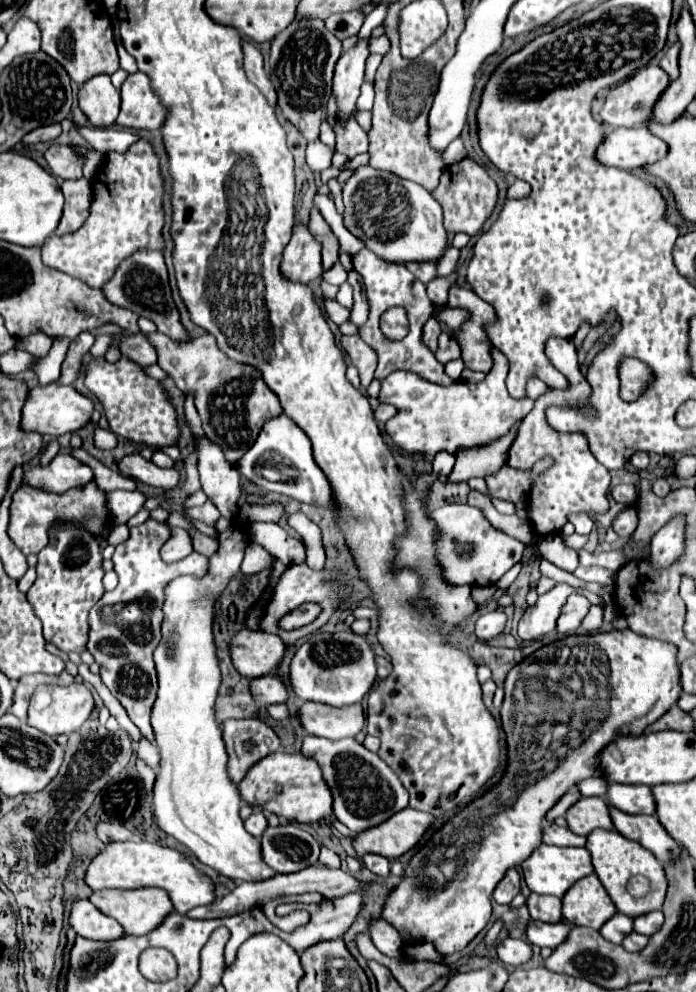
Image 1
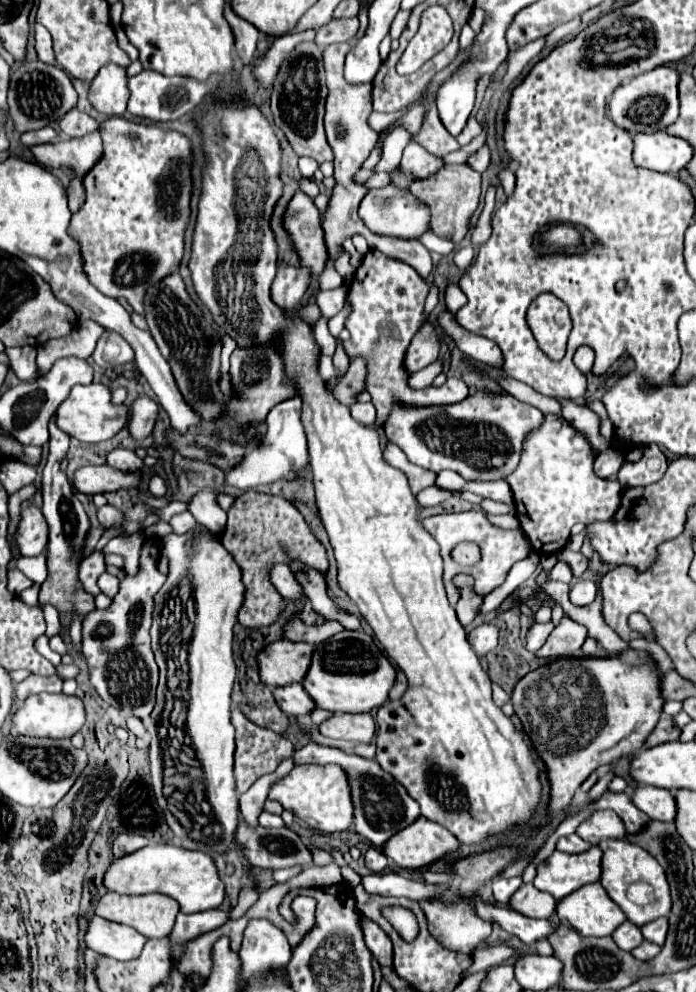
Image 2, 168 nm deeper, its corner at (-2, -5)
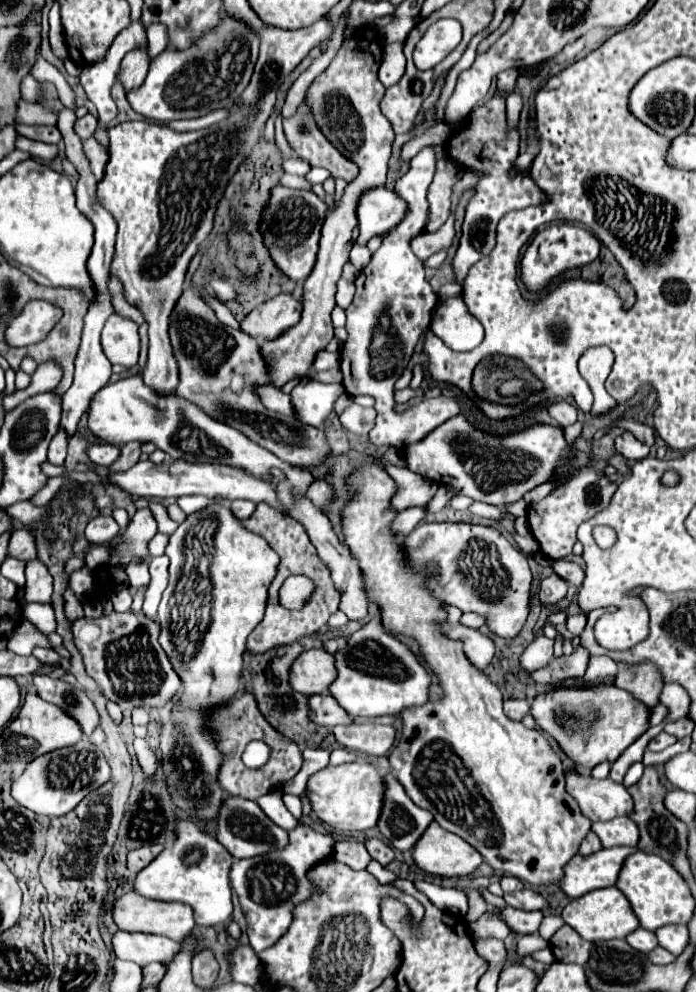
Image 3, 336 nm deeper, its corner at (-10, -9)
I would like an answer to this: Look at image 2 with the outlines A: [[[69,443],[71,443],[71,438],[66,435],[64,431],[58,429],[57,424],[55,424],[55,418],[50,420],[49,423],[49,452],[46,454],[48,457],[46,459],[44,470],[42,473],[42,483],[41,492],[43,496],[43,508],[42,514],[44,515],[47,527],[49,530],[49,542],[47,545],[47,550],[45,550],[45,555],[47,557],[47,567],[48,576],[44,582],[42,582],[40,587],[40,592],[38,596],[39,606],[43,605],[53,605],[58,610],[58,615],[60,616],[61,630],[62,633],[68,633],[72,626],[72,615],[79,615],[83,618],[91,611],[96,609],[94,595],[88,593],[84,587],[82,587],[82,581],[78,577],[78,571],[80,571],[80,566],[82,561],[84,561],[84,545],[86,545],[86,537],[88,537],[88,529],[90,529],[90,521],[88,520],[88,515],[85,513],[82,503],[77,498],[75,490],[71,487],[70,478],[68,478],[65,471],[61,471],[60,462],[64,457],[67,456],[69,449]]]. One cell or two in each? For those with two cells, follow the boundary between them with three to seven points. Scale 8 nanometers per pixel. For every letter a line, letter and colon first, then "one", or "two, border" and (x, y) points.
A: one

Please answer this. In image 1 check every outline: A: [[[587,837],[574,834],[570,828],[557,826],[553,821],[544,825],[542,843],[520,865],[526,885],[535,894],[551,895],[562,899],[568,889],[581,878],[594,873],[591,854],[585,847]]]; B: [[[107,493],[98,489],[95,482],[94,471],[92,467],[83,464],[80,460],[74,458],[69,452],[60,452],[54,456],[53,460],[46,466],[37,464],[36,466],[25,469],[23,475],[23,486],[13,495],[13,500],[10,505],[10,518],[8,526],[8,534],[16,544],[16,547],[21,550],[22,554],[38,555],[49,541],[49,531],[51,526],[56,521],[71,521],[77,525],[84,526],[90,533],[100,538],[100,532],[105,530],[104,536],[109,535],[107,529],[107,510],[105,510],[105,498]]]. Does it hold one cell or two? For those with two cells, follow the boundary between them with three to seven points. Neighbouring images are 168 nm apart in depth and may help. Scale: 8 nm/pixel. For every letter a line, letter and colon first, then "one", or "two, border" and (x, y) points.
A: two, border (542, 843), (563, 846), (584, 847)
B: two, border (94, 481), (90, 480), (61, 493), (44, 491), (30, 485), (23, 486)

